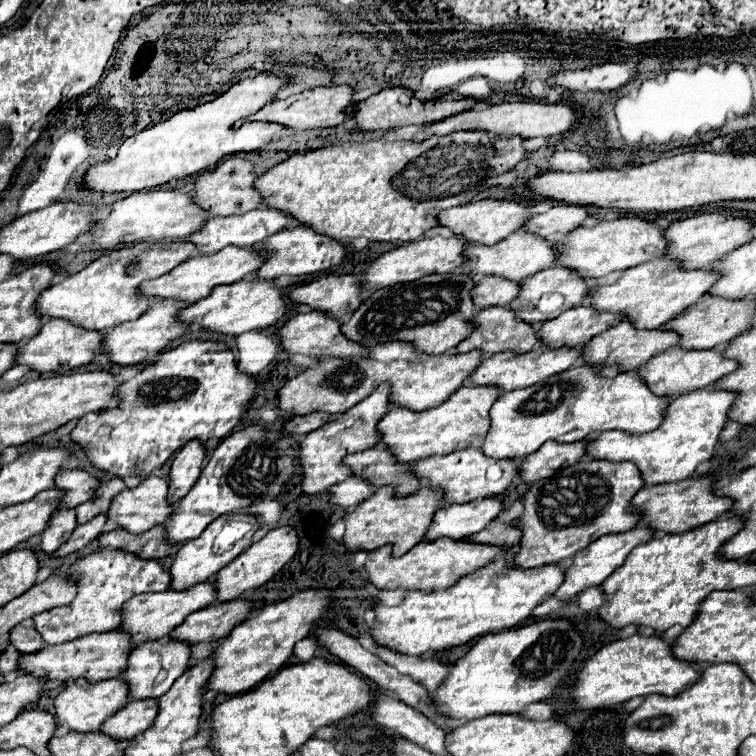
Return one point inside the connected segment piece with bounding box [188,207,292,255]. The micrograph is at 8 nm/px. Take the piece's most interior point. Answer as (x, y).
(249, 229)

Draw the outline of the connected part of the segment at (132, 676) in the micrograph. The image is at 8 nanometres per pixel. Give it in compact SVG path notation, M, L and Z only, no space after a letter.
M168 637L138 645L136 649L132 649L126 669L120 673L120 679L128 685L128 697L130 699L156 699L164 695L172 687L172 683L184 673L188 657L190 657L188 643L172 641Z

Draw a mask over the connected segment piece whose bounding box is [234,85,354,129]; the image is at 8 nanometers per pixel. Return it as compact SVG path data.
M332 85L332 87L316 87L302 91L298 95L290 95L288 99L276 99L268 105L264 105L258 113L236 121L234 127L240 127L246 121L268 121L268 123L278 123L288 129L322 129L322 127L336 127L346 121L344 109L348 105L354 105L352 101L354 91L348 85Z

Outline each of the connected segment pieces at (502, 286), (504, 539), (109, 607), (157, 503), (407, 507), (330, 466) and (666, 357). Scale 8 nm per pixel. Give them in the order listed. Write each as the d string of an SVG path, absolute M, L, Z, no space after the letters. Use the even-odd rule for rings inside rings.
M482 277L476 281L470 295L472 295L472 303L478 309L506 307L516 297L516 289L518 283L514 281L504 281L500 277Z
M498 519L488 523L482 531L466 537L464 541L472 543L486 543L486 545L498 545L502 549L510 549L520 541L520 531L510 523L500 523Z
M100 549L80 557L66 569L66 575L78 587L74 601L32 617L36 631L48 645L66 643L88 633L106 633L118 629L120 607L128 599L138 593L166 591L170 587L170 573L164 571L158 561L140 561L140 557L128 557L128 553L120 553L120 549Z
M146 477L138 487L118 493L108 507L106 517L134 535L144 533L166 521L172 513L172 505L166 501L166 491L166 479Z
M420 487L416 493L406 497L392 497L388 489L376 489L354 511L344 515L346 533L342 535L342 543L348 551L372 551L382 545L392 545L392 555L400 557L422 541L422 535L426 533L438 507L440 497L436 497L432 489Z
M380 385L376 391L372 391L364 401L360 401L358 405L354 405L350 411L338 415L334 419L334 423L326 423L320 429L308 433L302 443L300 443L300 467L302 467L302 491L306 495L314 495L314 493L322 493L328 487L348 479L352 473L348 473L348 469L344 469L342 459L348 453L356 453L356 451L366 451L368 447L374 447L378 443L378 433L376 433L376 421L380 421L380 417L388 411L388 385ZM332 425L332 435L328 435L326 427Z
M670 347L664 353L652 357L646 365L638 367L640 379L652 389L658 397L678 397L682 393L690 393L694 389L704 389L712 383L716 383L720 377L732 373L738 367L736 361L724 359L720 351L684 351L680 347Z

